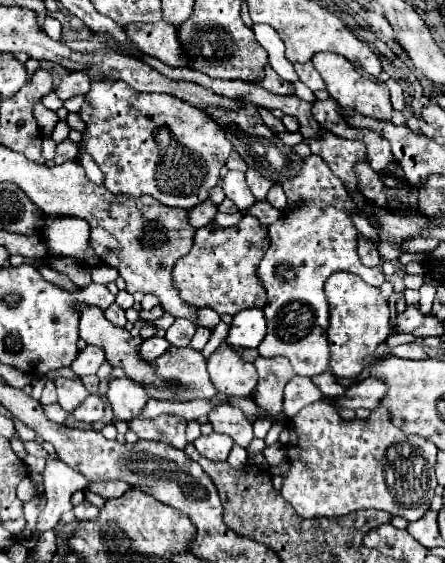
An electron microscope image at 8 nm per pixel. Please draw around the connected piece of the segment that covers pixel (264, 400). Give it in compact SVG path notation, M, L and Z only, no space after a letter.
M256 358L254 362L258 370L258 384L252 392L252 400L266 414L266 418L282 412L282 392L290 378L296 372L290 368L286 358Z

